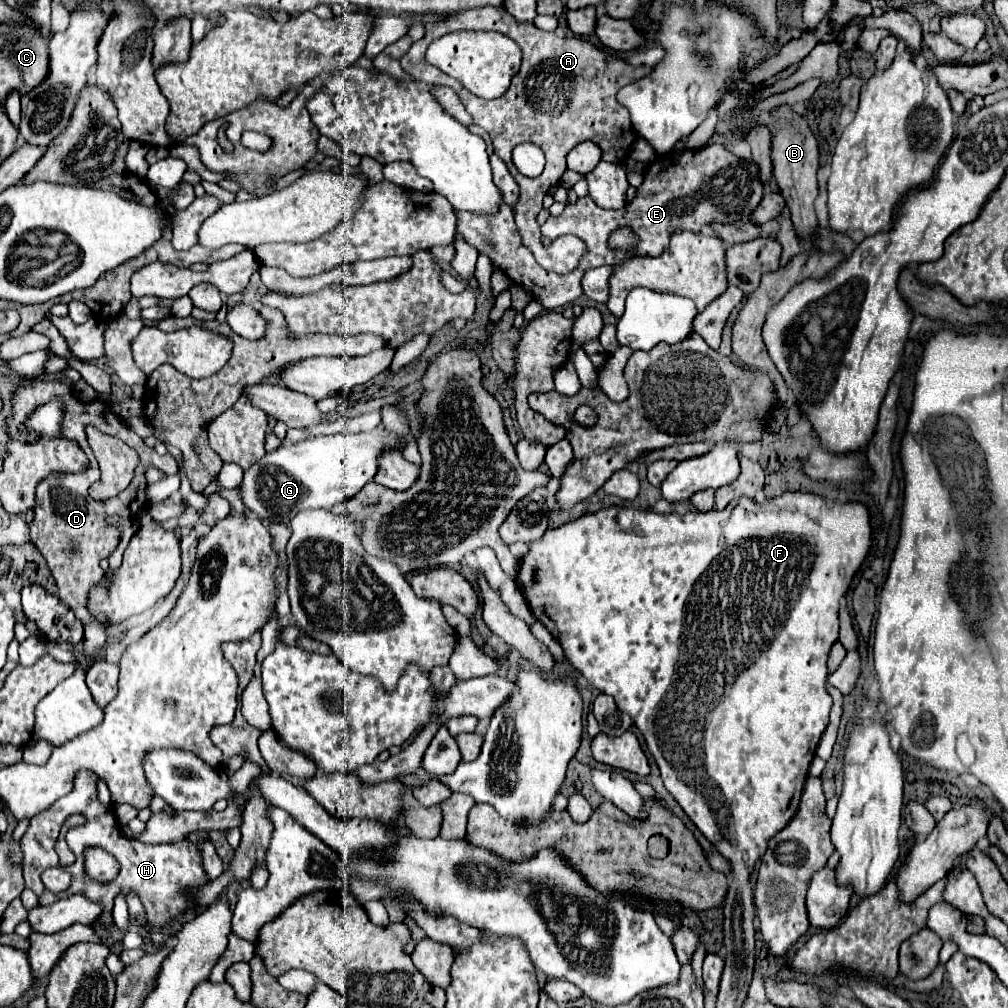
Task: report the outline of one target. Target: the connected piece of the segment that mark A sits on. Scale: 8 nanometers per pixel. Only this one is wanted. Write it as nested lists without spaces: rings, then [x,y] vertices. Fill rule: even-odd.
[[[476,8],[466,10],[462,14],[454,14],[438,24],[424,24],[426,36],[412,44],[410,52],[400,60],[406,74],[410,74],[414,80],[432,84],[432,86],[450,86],[474,118],[474,124],[482,126],[494,144],[494,154],[500,156],[512,178],[516,180],[520,188],[518,202],[514,204],[514,220],[518,226],[518,232],[524,240],[524,244],[532,250],[538,264],[546,270],[568,274],[578,266],[578,260],[586,252],[584,242],[577,236],[567,234],[559,237],[550,246],[544,246],[540,242],[540,226],[536,224],[536,214],[542,210],[542,198],[546,196],[550,186],[556,186],[566,172],[566,154],[580,142],[594,142],[604,150],[604,160],[612,164],[620,164],[624,158],[628,158],[628,150],[636,140],[636,134],[632,130],[628,112],[624,106],[616,102],[616,94],[626,84],[632,84],[634,80],[640,80],[642,76],[650,74],[652,68],[646,66],[630,66],[624,60],[592,46],[590,42],[582,38],[558,38],[554,32],[538,30],[530,22],[518,24],[514,16],[506,12],[506,8]],[[458,30],[494,30],[508,38],[512,38],[520,50],[522,50],[522,64],[516,72],[514,80],[510,82],[510,88],[506,94],[494,100],[484,100],[468,92],[458,80],[448,78],[442,70],[436,66],[426,64],[426,48],[432,40],[458,32]],[[522,142],[534,142],[538,144],[546,154],[546,168],[542,176],[536,180],[530,180],[522,176],[514,164],[512,164],[512,148]]]

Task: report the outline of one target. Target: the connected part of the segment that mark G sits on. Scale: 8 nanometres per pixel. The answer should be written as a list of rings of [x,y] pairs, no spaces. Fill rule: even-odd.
[[[378,426],[360,434],[316,436],[292,446],[280,446],[254,464],[242,480],[242,500],[262,520],[288,524],[300,510],[326,508],[356,496],[378,472],[378,456],[386,450],[402,450],[406,436]]]

